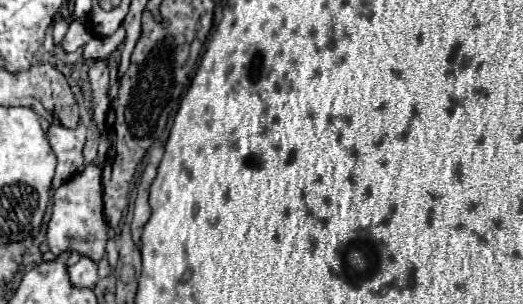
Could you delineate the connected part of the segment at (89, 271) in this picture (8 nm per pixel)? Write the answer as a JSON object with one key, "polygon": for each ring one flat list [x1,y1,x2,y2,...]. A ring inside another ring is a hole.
{"polygon":[[83,256,75,266,69,268,69,274,71,274,71,280,73,284,81,286,81,288,93,288,97,284,97,262]]}

